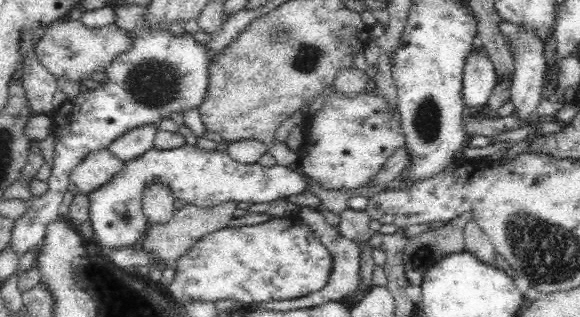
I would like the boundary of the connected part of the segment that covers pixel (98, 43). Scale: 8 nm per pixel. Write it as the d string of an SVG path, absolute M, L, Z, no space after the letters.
M67 17L65 21L58 21L50 24L36 40L34 52L38 60L54 75L54 77L64 77L72 82L82 84L84 79L91 78L93 72L103 72L105 65L124 49L128 49L130 40L125 32L117 30L113 24L108 24L104 28L86 28L78 18Z

